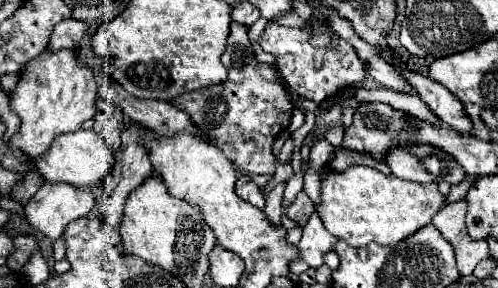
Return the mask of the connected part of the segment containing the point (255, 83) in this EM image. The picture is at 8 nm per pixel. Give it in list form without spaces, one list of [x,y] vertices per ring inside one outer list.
[[[230,22],[230,36],[222,62],[228,68],[228,78],[222,84],[178,96],[172,104],[190,114],[194,124],[202,128],[202,134],[214,140],[224,150],[226,158],[240,170],[246,174],[272,174],[276,170],[272,142],[290,126],[290,108],[294,110],[292,96],[280,82],[278,70],[254,58],[248,26],[244,24]]]

